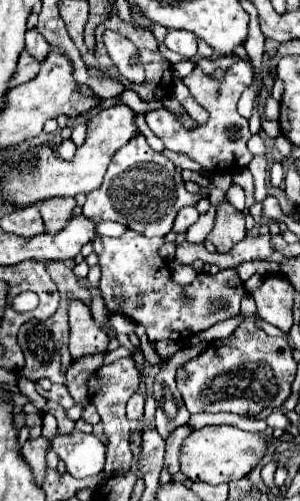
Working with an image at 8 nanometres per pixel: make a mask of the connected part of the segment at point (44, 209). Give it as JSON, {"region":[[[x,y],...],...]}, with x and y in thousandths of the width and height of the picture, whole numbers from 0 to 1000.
{"region":[[[190,393],[190,397],[150,397],[130,405],[130,421],[143,429],[143,445],[157,453],[157,465],[190,465],[217,453],[217,445],[237,437],[250,417],[243,393]]]}

